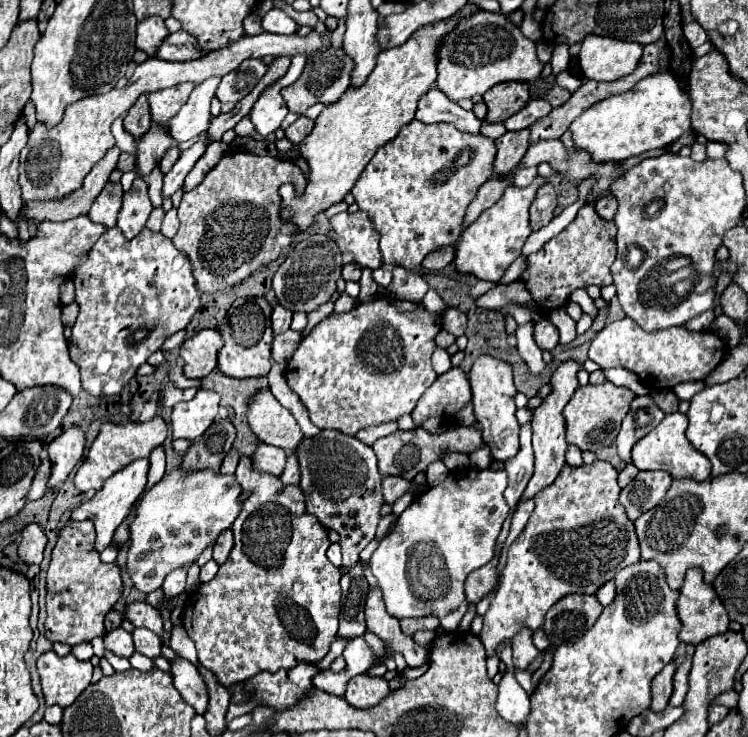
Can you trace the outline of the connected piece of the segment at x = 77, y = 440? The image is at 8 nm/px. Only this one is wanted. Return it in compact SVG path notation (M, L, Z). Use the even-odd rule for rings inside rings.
M72 424L68 430L64 430L58 438L54 438L48 444L48 454L52 462L52 476L48 484L52 490L68 478L70 470L82 458L84 444L86 444L86 434L78 424Z

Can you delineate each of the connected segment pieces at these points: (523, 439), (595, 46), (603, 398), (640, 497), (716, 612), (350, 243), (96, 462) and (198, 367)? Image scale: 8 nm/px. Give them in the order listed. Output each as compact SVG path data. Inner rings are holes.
M525 424L520 429L520 450L514 458L504 462L506 474L508 474L508 488L504 492L504 498L510 508L516 506L522 492L526 490L528 480L534 474L534 452L532 452L531 424Z
M588 34L580 50L580 68L590 80L616 80L630 74L642 56L642 46L636 42L612 40L606 36Z
M602 382L602 384L588 384L576 388L574 396L564 408L564 418L566 418L566 442L576 444L580 450L600 450L604 446L610 446L616 440L616 434L620 430L620 424L624 416L630 410L630 402L634 400L634 392L624 386L614 386L612 382Z
M664 470L638 472L638 476L626 488L622 488L620 494L620 504L624 504L628 518L636 520L640 514L654 508L668 492L670 484L672 478Z
M690 568L686 572L686 580L684 580L684 586L682 586L680 598L678 598L678 614L680 614L680 622L682 622L680 640L690 642L690 644L698 644L710 636L724 634L728 630L728 622L730 622L728 612L724 610L724 604L716 596L714 586L704 582L704 574L700 568Z
M340 212L330 218L330 224L332 230L338 234L344 250L350 252L362 268L366 266L376 270L382 266L382 254L378 246L380 234L366 212Z
M154 416L148 422L126 422L126 424L114 424L114 422L104 422L100 428L98 438L94 440L94 444L90 446L82 466L78 468L76 476L74 476L74 484L80 492L86 490L100 490L104 486L104 482L118 470L122 470L126 464L130 464L132 460L138 458L148 458L150 452L160 446L166 440L168 428L166 422L160 416Z
M200 330L180 346L180 358L184 360L186 378L204 378L216 366L216 354L222 348L222 336L218 330Z

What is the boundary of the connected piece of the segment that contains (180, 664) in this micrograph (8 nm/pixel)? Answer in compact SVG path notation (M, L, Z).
M176 656L170 666L174 676L174 688L198 714L204 714L204 706L208 706L208 692L204 690L204 680L200 678L196 666L182 656Z

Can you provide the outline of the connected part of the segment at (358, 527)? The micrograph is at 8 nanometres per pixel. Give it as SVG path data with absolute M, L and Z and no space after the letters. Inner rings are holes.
M322 430L314 438L304 438L294 454L300 464L300 488L306 496L306 512L316 516L322 526L340 534L342 566L354 566L360 552L374 538L380 520L380 506L384 502L382 476L374 450L354 436L340 434L338 430Z

